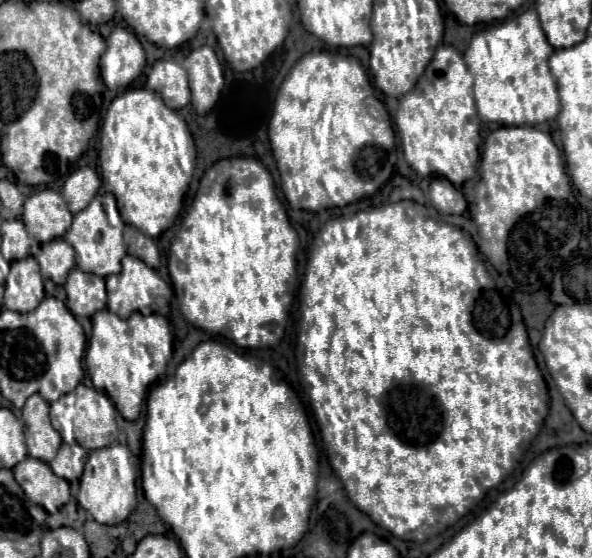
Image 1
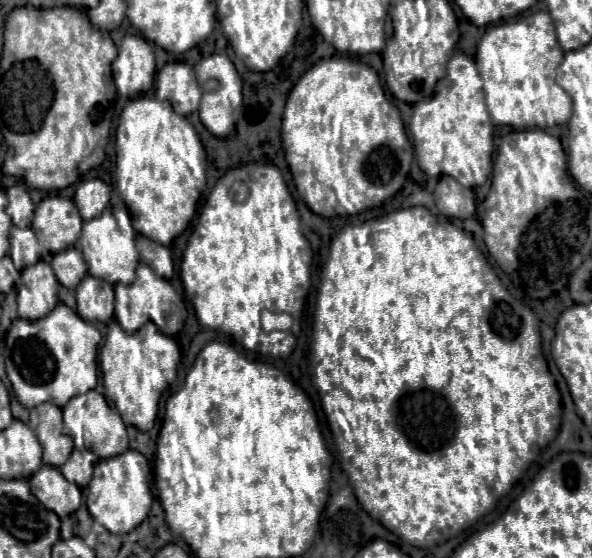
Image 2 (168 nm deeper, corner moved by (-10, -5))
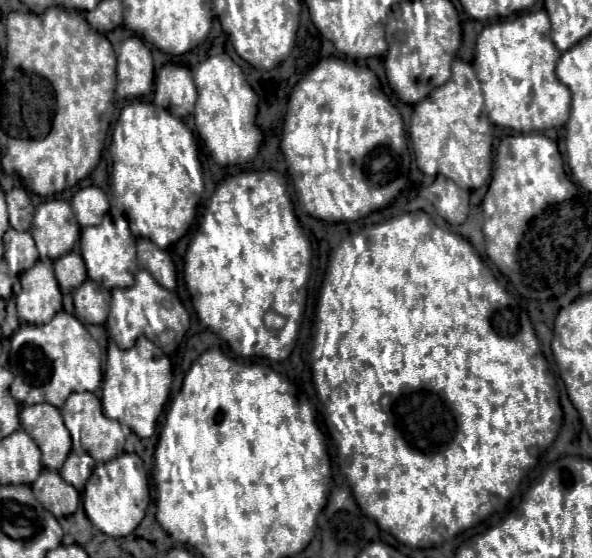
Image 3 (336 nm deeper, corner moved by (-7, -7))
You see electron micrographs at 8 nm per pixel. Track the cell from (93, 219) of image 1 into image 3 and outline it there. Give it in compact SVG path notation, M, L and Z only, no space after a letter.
M107 214L99 226L85 228L81 232L81 256L85 260L89 278L99 286L107 290L133 286L139 266L136 258L136 241L125 217L115 219Z

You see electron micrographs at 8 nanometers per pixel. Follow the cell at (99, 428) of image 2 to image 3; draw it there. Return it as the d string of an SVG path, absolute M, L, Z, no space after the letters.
M93 394L85 396L83 404L83 426L81 426L81 444L83 450L89 452L97 462L107 462L123 452L125 436L117 420L109 420L103 410L99 398Z

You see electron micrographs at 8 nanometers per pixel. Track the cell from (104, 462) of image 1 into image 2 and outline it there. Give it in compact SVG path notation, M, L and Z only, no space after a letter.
M126 450L124 454L100 460L96 464L92 482L88 486L90 494L86 500L86 506L92 518L100 522L112 534L126 534L134 530L148 516L150 506L152 506L148 474L150 474L148 460L136 450Z

